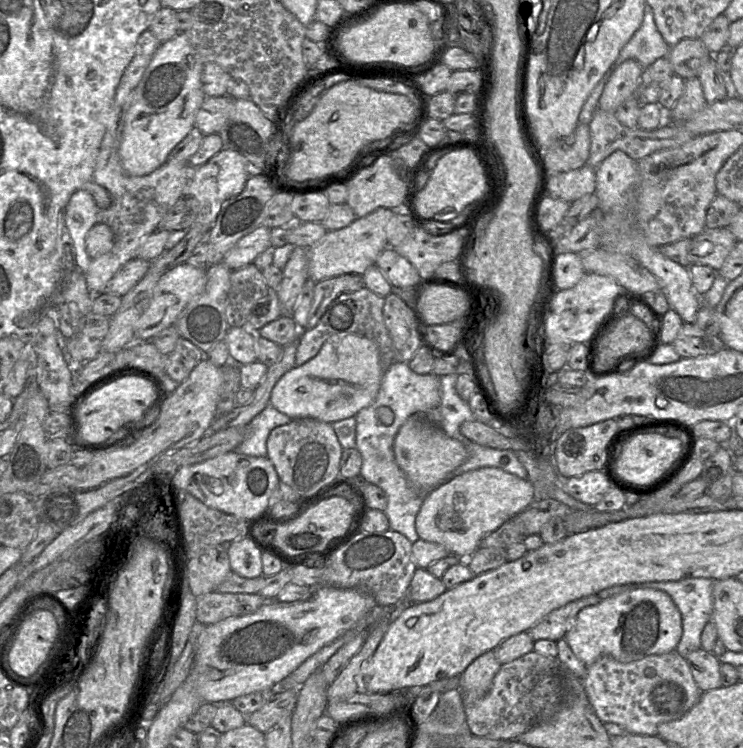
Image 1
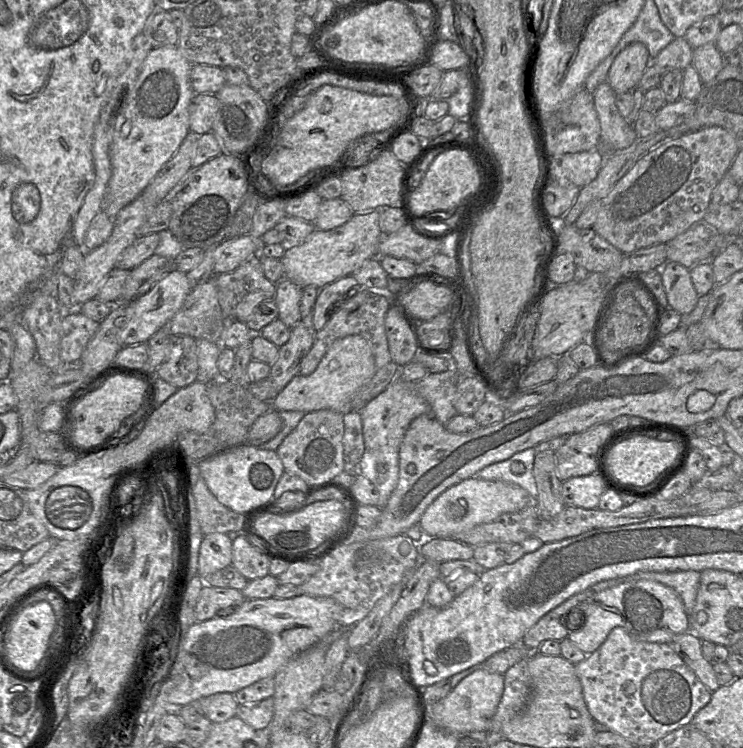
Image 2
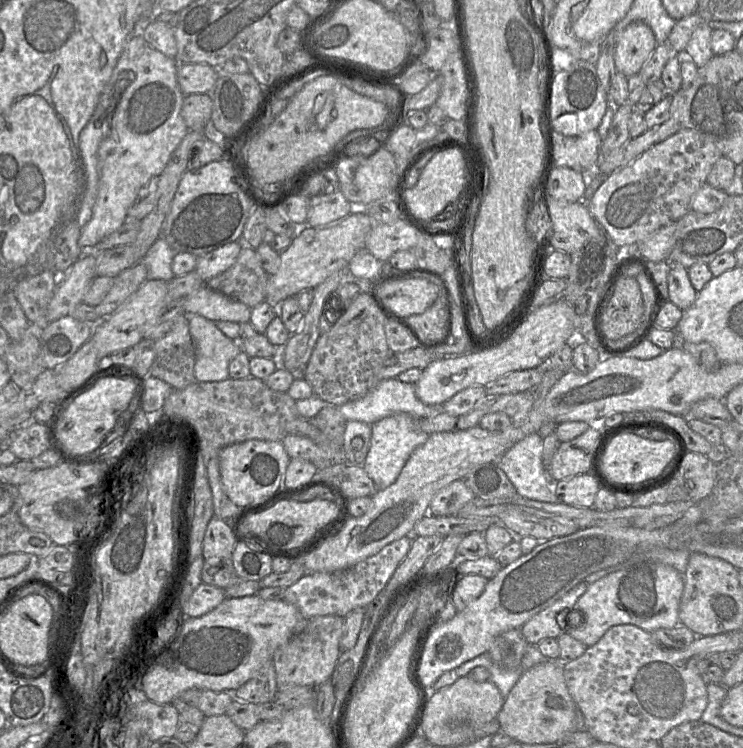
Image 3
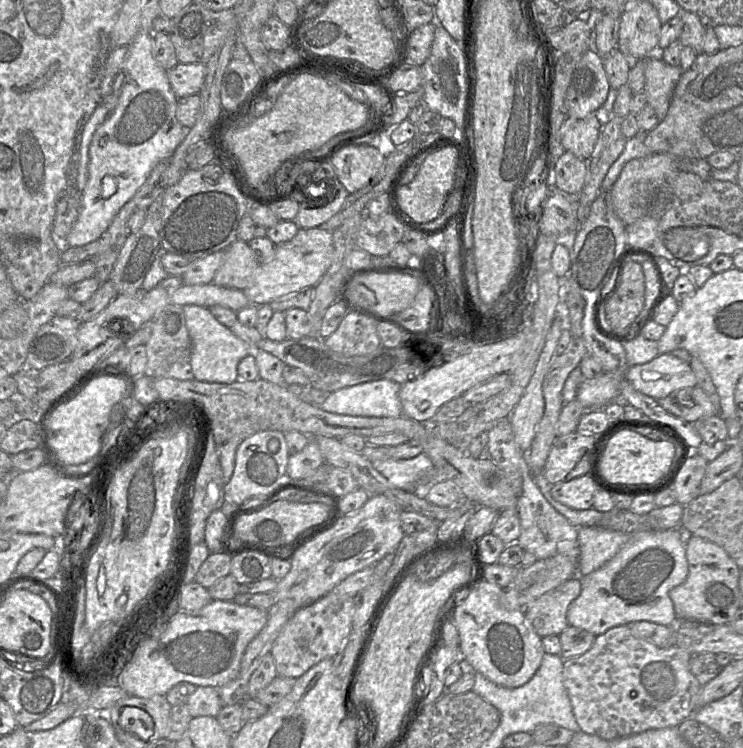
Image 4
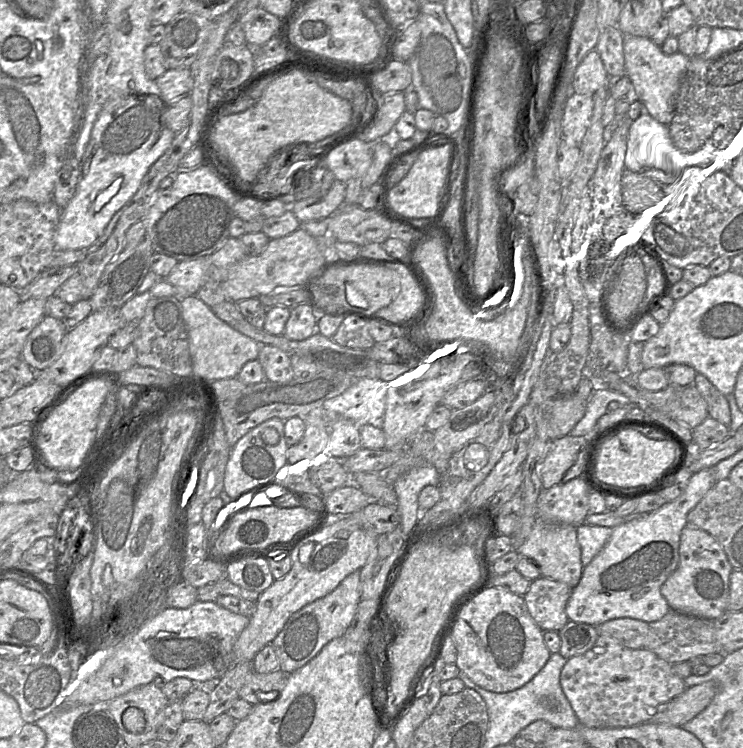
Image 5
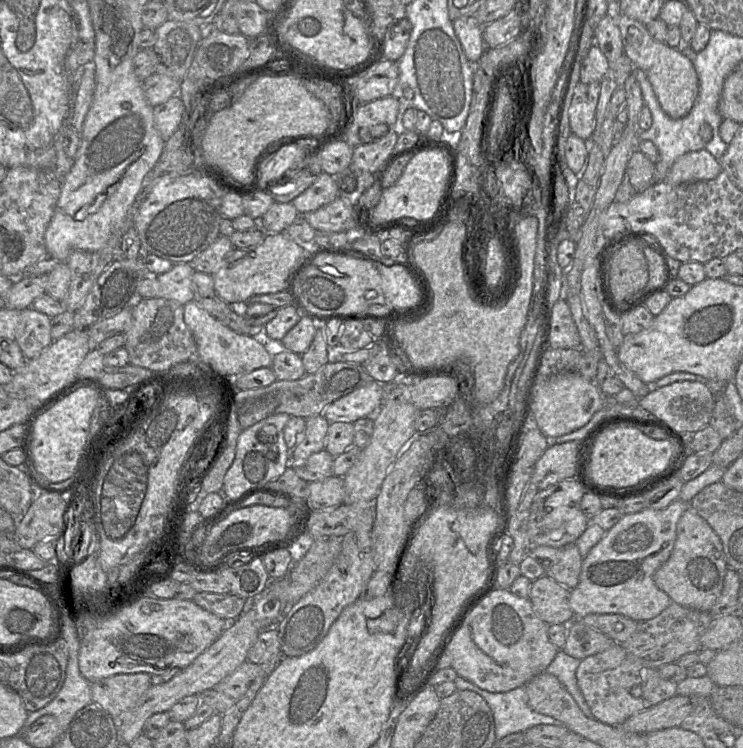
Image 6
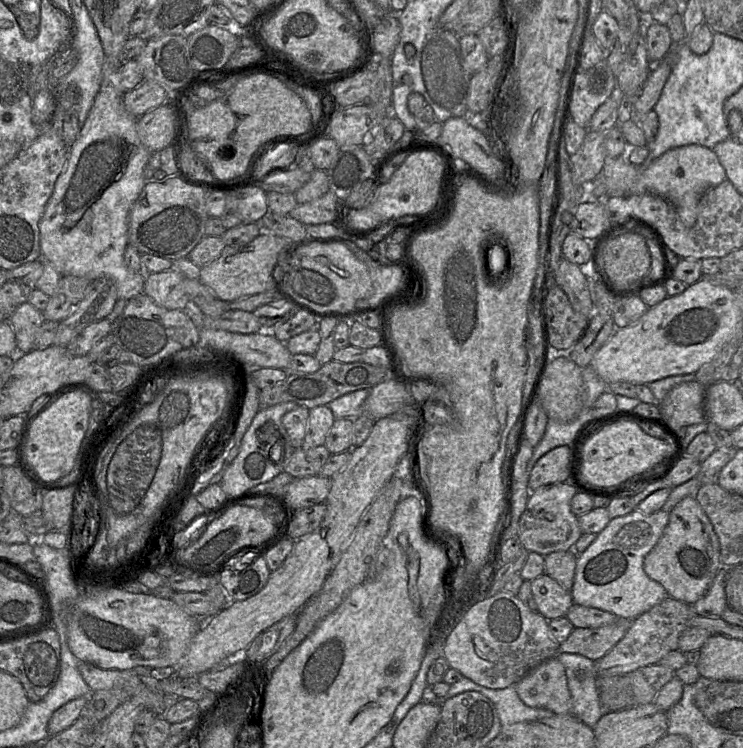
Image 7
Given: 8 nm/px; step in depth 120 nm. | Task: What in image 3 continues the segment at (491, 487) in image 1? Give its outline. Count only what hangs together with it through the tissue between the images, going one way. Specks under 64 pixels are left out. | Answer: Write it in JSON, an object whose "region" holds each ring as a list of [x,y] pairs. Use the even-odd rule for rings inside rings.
{"region":[[[459,479],[441,488],[431,499],[429,513],[438,516],[456,516],[475,494],[464,480]]]}

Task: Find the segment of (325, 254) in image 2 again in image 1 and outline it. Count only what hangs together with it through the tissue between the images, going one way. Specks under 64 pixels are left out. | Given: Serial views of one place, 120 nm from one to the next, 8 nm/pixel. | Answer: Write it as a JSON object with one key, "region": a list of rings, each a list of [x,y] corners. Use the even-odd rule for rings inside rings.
{"region":[[[379,207],[364,217],[357,217],[351,224],[344,228],[327,231],[326,234],[307,251],[308,278],[311,278],[317,283],[318,281],[343,274],[363,275],[370,266],[375,265],[380,253],[388,247],[386,225],[394,215],[394,211],[400,210],[391,210],[385,207]]]}

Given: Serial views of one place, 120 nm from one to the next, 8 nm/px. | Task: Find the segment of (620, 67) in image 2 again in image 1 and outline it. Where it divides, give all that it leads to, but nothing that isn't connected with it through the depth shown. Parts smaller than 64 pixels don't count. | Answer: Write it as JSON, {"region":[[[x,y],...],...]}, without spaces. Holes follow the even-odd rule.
{"region":[[[634,59],[624,61],[609,78],[598,101],[598,109],[615,113],[625,100],[633,97],[643,69]]]}

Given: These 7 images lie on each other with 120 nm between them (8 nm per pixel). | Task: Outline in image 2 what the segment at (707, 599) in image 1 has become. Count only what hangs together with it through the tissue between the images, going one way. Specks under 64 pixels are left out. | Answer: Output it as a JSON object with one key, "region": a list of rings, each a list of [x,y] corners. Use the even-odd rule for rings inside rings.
{"region":[[[688,570],[663,573],[637,572],[635,574],[598,582],[592,585],[592,590],[595,592],[595,594],[597,594],[617,585],[640,579],[659,582],[673,588],[680,596],[689,619],[696,602],[696,596],[700,584],[700,573],[697,571]]]}

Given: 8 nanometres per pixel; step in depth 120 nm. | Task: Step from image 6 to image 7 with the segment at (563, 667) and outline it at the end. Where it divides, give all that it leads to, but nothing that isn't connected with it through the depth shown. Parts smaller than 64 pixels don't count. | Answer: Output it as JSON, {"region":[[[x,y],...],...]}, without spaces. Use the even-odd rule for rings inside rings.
{"region":[[[559,652],[556,656],[565,668],[572,700],[572,715],[592,728],[603,716],[594,663],[582,655]]]}

